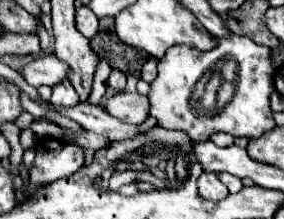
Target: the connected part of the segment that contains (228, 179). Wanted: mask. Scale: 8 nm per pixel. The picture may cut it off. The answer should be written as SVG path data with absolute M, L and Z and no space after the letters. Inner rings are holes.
M223 172L223 174L219 174L219 180L229 188L229 192L231 194L235 194L235 192L239 192L241 188L243 188L243 184L241 184L241 180L237 178L237 176L233 176L233 174L227 174L227 172Z

